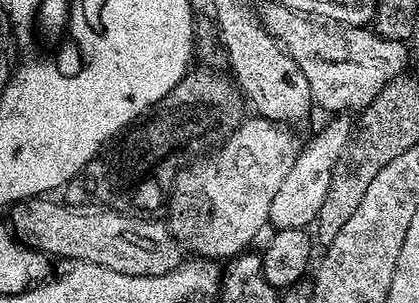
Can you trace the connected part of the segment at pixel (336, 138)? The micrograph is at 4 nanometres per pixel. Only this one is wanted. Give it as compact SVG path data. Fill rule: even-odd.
M333 117L329 124L310 141L300 148L296 161L288 170L283 185L276 190L275 198L271 201L269 222L277 229L308 228L316 224L317 215L323 208L324 198L327 197L328 186L331 185L333 170L344 154L351 140L351 127L348 118Z

